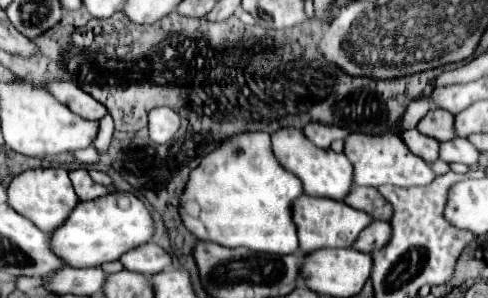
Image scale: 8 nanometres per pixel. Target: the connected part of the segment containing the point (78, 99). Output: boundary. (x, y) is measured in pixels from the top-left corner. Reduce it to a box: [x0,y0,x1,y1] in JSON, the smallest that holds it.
[43,82,107,120]

